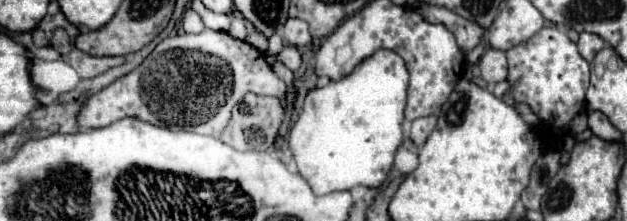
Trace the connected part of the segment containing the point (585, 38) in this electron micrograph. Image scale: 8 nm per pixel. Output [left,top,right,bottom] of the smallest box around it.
[577,32,607,62]

